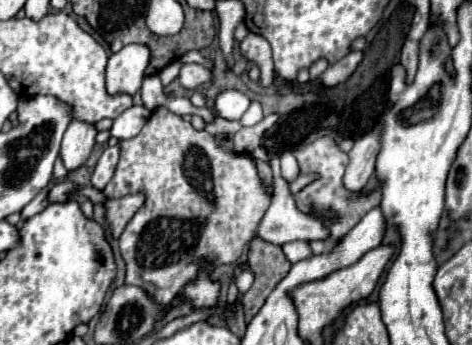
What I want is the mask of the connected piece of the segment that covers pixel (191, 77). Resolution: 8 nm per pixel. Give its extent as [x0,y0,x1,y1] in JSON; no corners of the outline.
[179,63,213,89]

